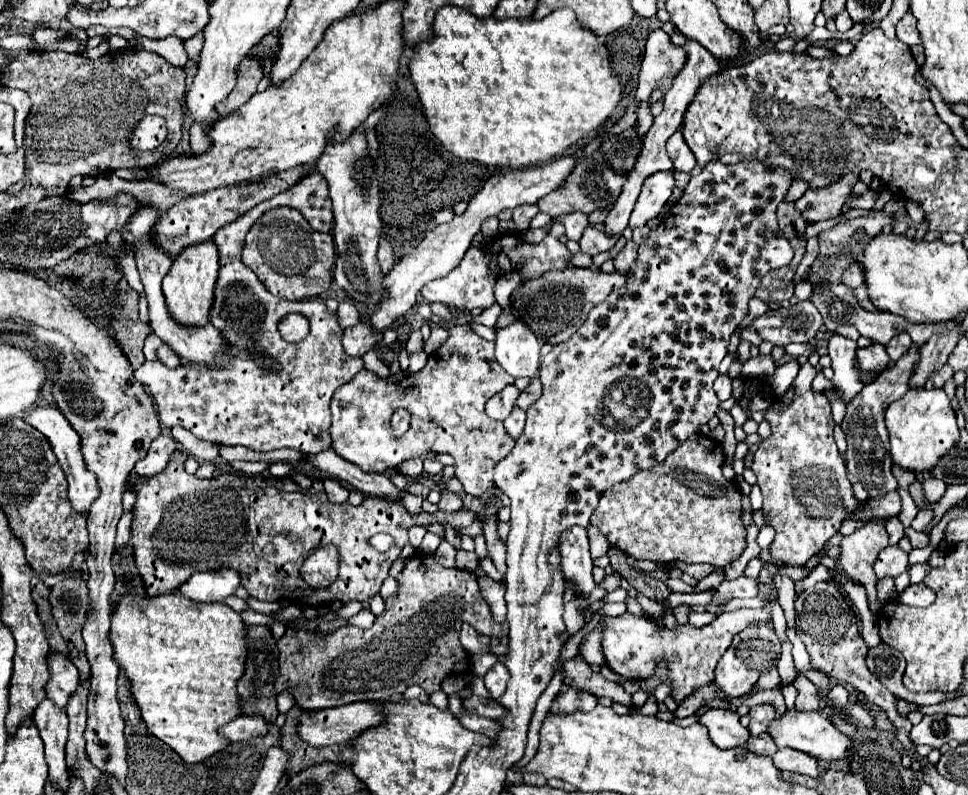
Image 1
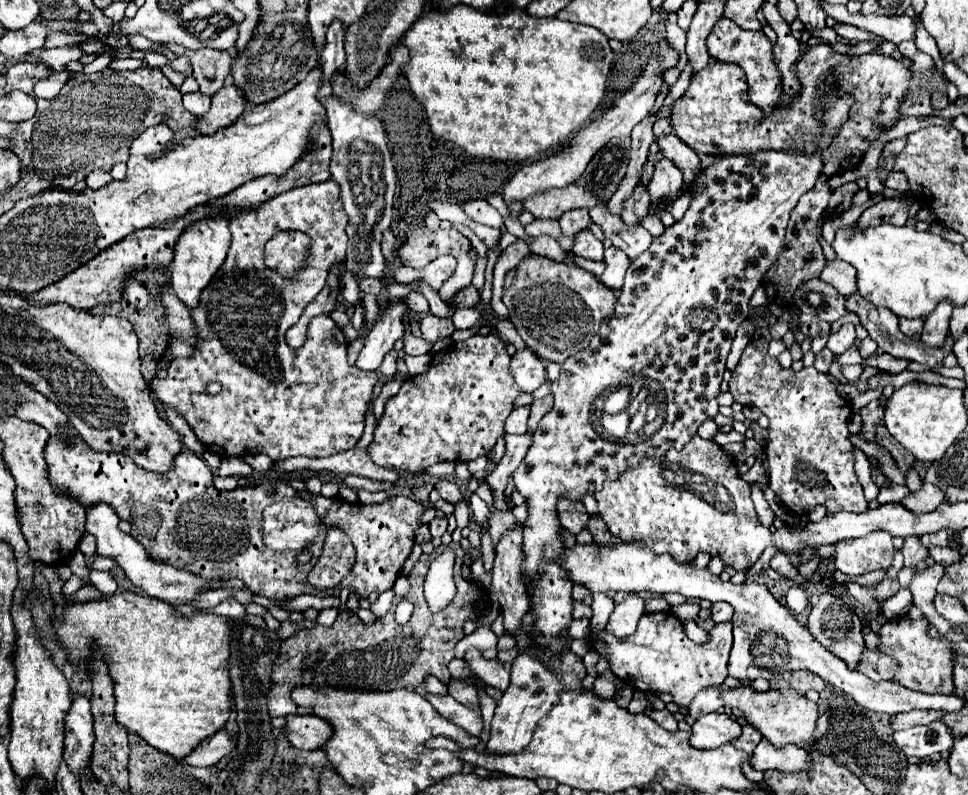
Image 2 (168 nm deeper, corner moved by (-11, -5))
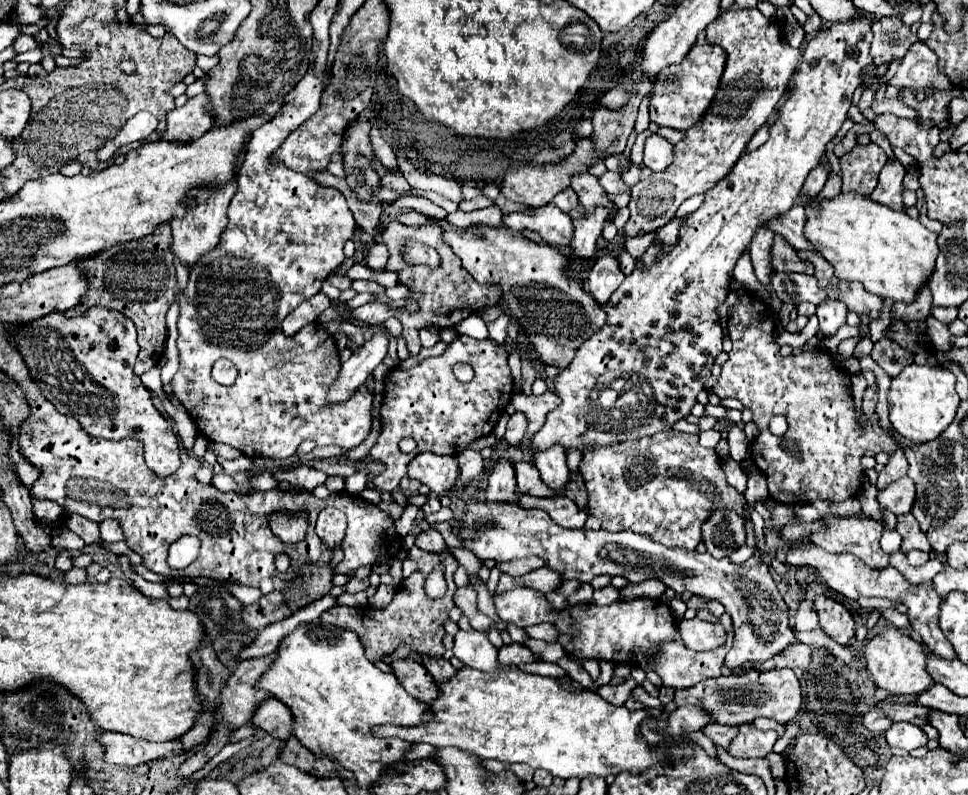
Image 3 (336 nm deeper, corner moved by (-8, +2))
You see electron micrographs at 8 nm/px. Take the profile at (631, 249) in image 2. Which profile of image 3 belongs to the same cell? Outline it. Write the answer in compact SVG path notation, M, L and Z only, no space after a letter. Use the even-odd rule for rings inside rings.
M575 174L571 178L571 184L569 186L577 192L579 202L585 208L585 212L593 212L597 206L605 206L611 208L611 218L607 223L614 221L618 208L609 200L609 196L599 186L599 180L595 176L591 176L591 174Z

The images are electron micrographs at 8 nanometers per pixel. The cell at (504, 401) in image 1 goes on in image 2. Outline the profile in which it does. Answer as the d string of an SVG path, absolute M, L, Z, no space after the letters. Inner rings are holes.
M522 405L522 407L516 407L512 409L512 413L508 415L506 419L506 433L526 433L528 429L528 415L530 415L530 407L528 405Z

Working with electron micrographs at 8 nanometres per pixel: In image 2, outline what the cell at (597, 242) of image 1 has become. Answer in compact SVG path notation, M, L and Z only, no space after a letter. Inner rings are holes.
M580 231L574 237L574 249L572 251L584 259L594 259L594 261L604 259L604 243L598 241L592 231Z

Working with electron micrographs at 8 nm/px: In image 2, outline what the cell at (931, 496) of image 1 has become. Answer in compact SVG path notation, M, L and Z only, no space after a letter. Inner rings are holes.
M924 483L920 491L908 495L902 503L906 509L910 509L914 513L926 513L944 503L944 491L932 483Z

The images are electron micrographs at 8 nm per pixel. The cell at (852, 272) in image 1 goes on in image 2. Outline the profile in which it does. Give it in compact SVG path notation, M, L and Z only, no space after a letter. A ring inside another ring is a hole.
M842 259L828 261L820 279L826 281L826 283L832 283L842 295L850 295L850 293L858 291L858 287L856 287L856 269L850 263L844 263Z

